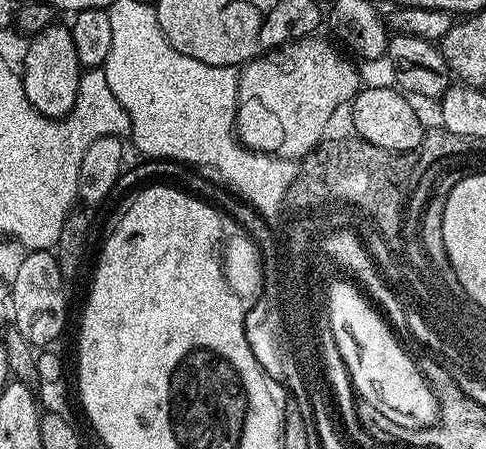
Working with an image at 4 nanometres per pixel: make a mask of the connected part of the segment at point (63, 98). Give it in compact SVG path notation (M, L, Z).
M54 24L37 31L28 39L29 51L25 54L25 67L19 73L23 92L27 100L43 116L48 118L67 118L79 92L83 67L75 52L75 40L68 25Z

